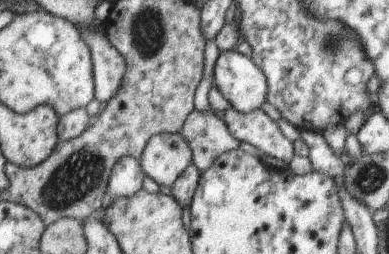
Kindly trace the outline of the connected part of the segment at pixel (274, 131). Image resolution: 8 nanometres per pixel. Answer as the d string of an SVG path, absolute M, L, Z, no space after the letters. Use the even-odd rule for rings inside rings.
M229 106L223 110L222 120L229 135L238 142L249 143L263 154L285 163L292 159L292 142L283 137L275 119L270 118L262 109L241 113Z

